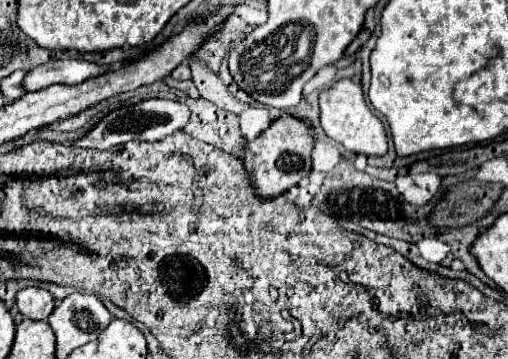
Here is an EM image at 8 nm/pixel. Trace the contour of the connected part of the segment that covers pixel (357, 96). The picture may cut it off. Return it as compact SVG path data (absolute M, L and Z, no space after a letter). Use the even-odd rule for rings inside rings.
M340 79L330 89L320 93L320 123L328 137L342 143L344 149L352 153L384 155L388 151L388 137L382 121L372 113L372 109L364 101L362 85L352 79Z

